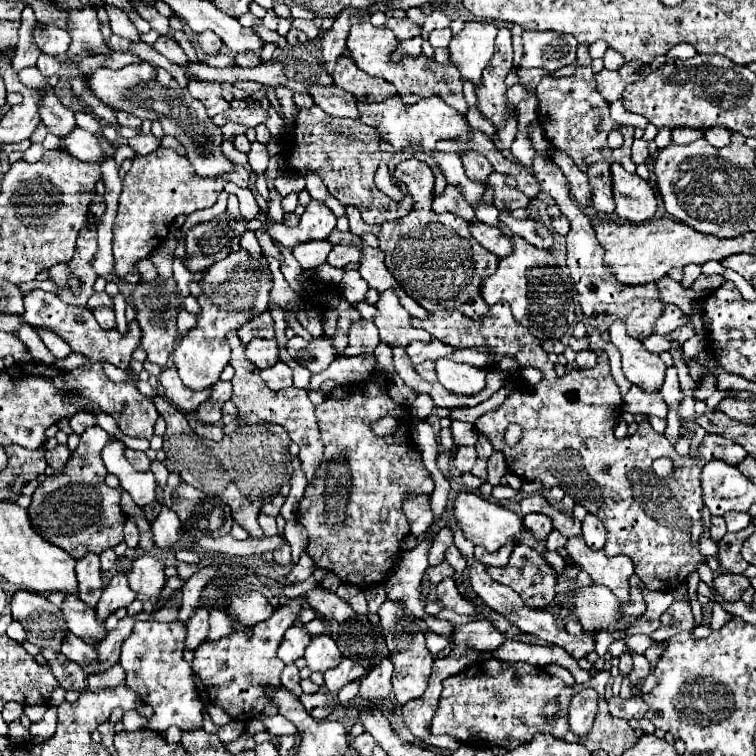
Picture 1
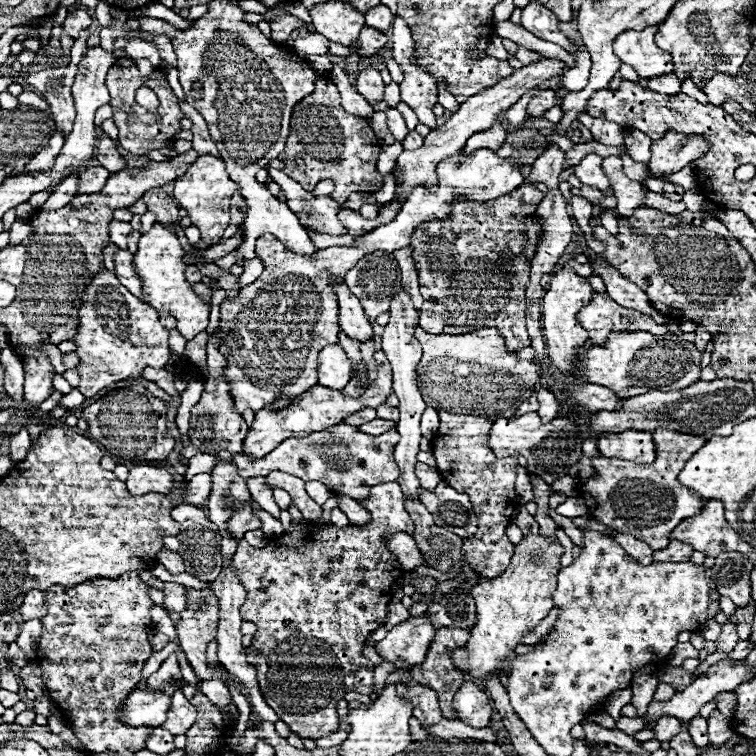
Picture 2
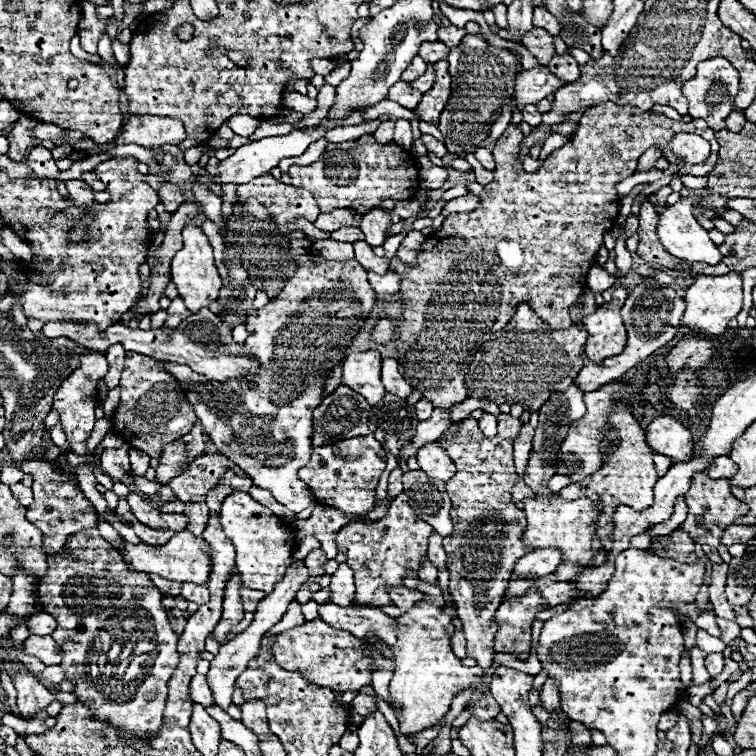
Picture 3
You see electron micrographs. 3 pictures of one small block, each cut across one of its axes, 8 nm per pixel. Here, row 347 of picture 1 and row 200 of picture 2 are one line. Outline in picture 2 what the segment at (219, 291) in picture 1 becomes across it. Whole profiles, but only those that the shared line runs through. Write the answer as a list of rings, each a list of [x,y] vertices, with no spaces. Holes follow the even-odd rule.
[[[204,154],[198,156],[194,164],[188,166],[186,174],[176,178],[174,184],[174,196],[180,208],[188,210],[188,216],[192,220],[194,226],[200,228],[202,232],[202,240],[206,244],[218,244],[224,228],[230,222],[230,214],[228,214],[228,206],[230,206],[230,196],[238,190],[240,186],[236,182],[232,182],[224,170],[224,160],[212,156],[212,154]]]

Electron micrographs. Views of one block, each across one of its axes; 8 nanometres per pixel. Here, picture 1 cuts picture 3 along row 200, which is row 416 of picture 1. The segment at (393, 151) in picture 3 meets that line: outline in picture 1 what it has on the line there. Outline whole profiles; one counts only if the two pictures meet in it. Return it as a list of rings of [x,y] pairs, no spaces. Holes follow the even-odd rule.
[[[372,374],[364,384],[354,386],[354,392],[344,400],[336,402],[334,398],[326,398],[324,404],[316,406],[320,434],[326,444],[324,462],[320,464],[316,482],[306,486],[304,500],[300,502],[298,510],[298,522],[308,530],[306,554],[314,560],[316,568],[326,568],[328,572],[336,574],[342,584],[354,584],[360,588],[380,584],[400,560],[400,542],[410,532],[408,520],[402,512],[402,500],[406,494],[432,494],[434,490],[434,482],[424,468],[420,452],[408,444],[408,420],[398,420],[396,432],[386,438],[378,438],[370,430],[370,424],[376,418],[382,418],[384,414],[398,416],[402,412],[402,408],[388,396],[388,388],[390,382],[382,374]]]

